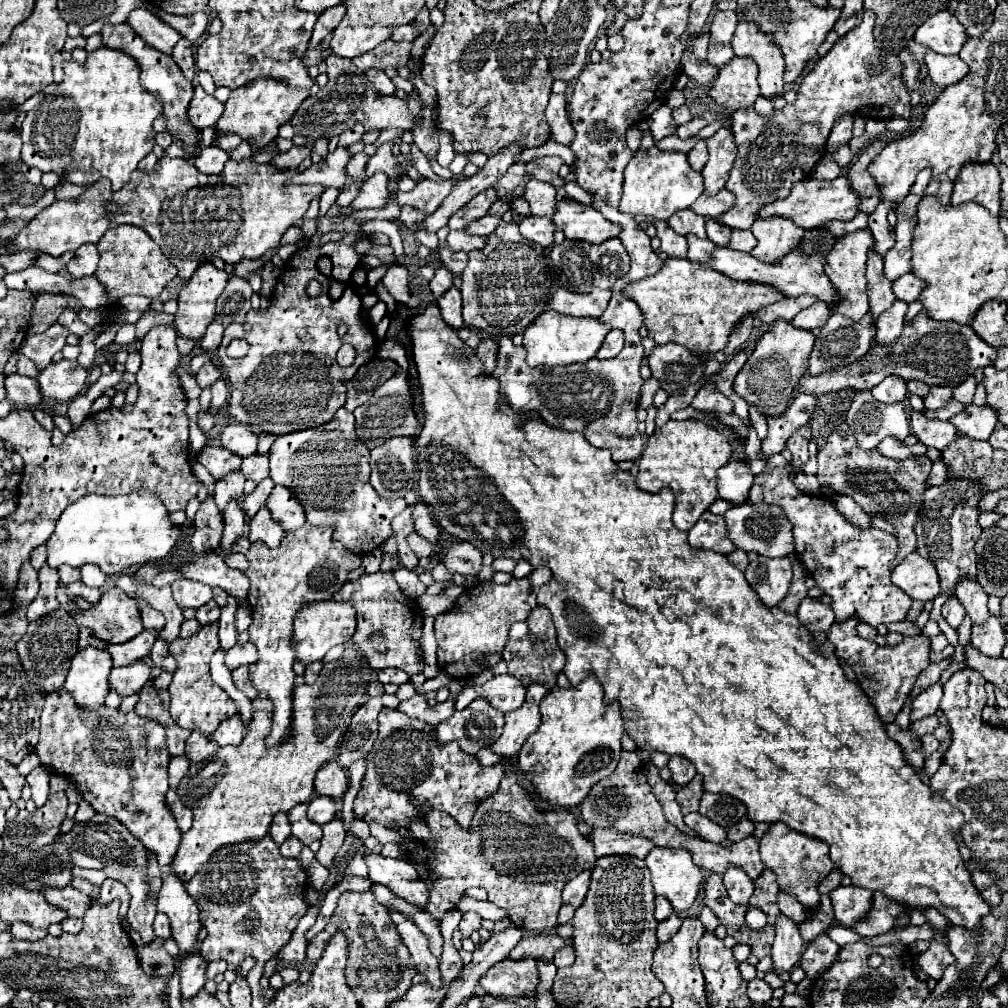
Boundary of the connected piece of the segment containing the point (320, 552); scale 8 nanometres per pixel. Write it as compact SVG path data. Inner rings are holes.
M302 526L300 530L288 532L282 538L282 544L276 550L270 550L262 542L254 542L246 554L250 568L246 570L246 576L250 578L250 592L248 592L248 602L252 610L252 624L250 624L250 642L258 648L258 662L248 666L252 686L258 692L266 692L268 700L274 704L272 712L272 730L266 738L266 748L274 748L286 740L292 738L292 694L294 694L294 670L292 664L296 660L294 650L292 650L292 622L298 610L302 610L308 604L314 602L324 602L330 600L334 592L340 590L340 586L346 582L346 574L354 568L360 566L360 558L352 552L348 552L340 542L332 540L332 528L330 526Z

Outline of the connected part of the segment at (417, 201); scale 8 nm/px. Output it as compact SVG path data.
M444 178L444 180L422 180L416 184L410 192L398 192L398 206L414 206L426 214L432 214L436 206L452 192L452 186L456 186L456 178Z

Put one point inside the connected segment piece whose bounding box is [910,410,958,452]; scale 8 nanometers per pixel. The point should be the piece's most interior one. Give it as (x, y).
(935, 433)

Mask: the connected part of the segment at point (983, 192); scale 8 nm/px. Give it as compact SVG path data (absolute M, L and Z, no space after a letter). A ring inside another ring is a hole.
M966 164L954 182L950 206L960 206L966 202L976 202L990 210L990 214L1000 214L1000 174L994 164Z

